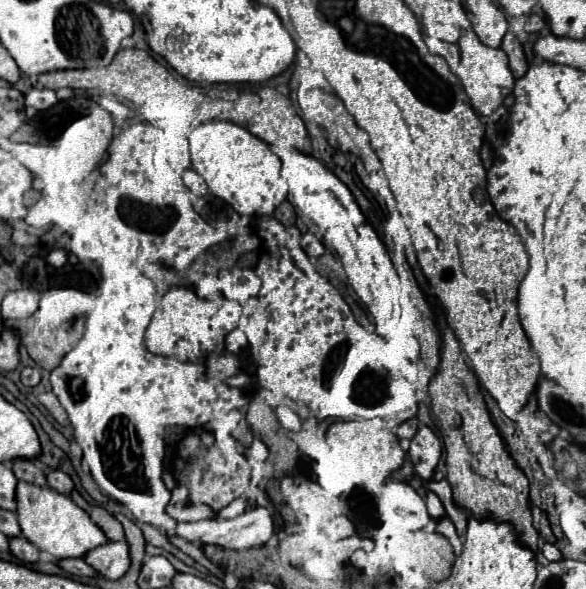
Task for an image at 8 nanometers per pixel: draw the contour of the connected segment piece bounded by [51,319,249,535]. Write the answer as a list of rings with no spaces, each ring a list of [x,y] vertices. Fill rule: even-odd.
[[[89,319],[89,327],[83,327],[83,337],[81,341],[63,357],[61,365],[57,369],[51,371],[51,387],[53,387],[53,393],[57,395],[59,403],[65,407],[67,415],[69,415],[69,421],[71,421],[71,427],[73,427],[73,437],[77,441],[77,445],[83,449],[83,463],[85,467],[89,469],[89,475],[93,477],[93,481],[115,501],[119,501],[121,505],[125,505],[133,517],[141,523],[151,523],[155,525],[157,529],[161,529],[165,535],[173,535],[175,527],[177,527],[177,521],[173,517],[167,515],[165,507],[169,505],[169,499],[171,499],[171,491],[165,487],[163,483],[163,457],[165,457],[165,429],[167,427],[173,427],[173,425],[185,425],[189,429],[195,429],[195,427],[201,427],[205,425],[211,417],[217,417],[217,415],[225,415],[229,411],[235,409],[245,409],[247,403],[249,403],[249,397],[241,391],[241,389],[235,389],[235,387],[229,387],[225,385],[221,379],[213,377],[207,373],[207,369],[203,365],[195,365],[195,363],[181,363],[177,359],[169,359],[169,357],[159,357],[159,355],[153,355],[145,349],[143,345],[143,333],[145,329],[141,329],[139,325],[133,325],[131,329],[113,329],[109,331],[107,327],[103,329],[93,329],[93,319]]]

